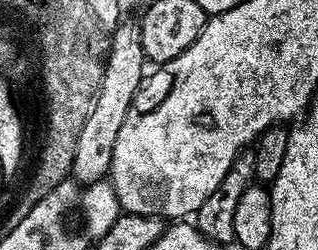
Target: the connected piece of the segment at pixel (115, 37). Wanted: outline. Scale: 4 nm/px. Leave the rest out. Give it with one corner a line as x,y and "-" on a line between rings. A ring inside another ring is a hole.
125,18
111,32
108,52
104,60
104,76
100,91
92,105
87,108
84,124
78,133
78,146
74,149
74,165
71,178
78,183
98,183
108,175
114,157
114,141
122,130
122,121
146,78
146,60
142,49
142,33
135,18

